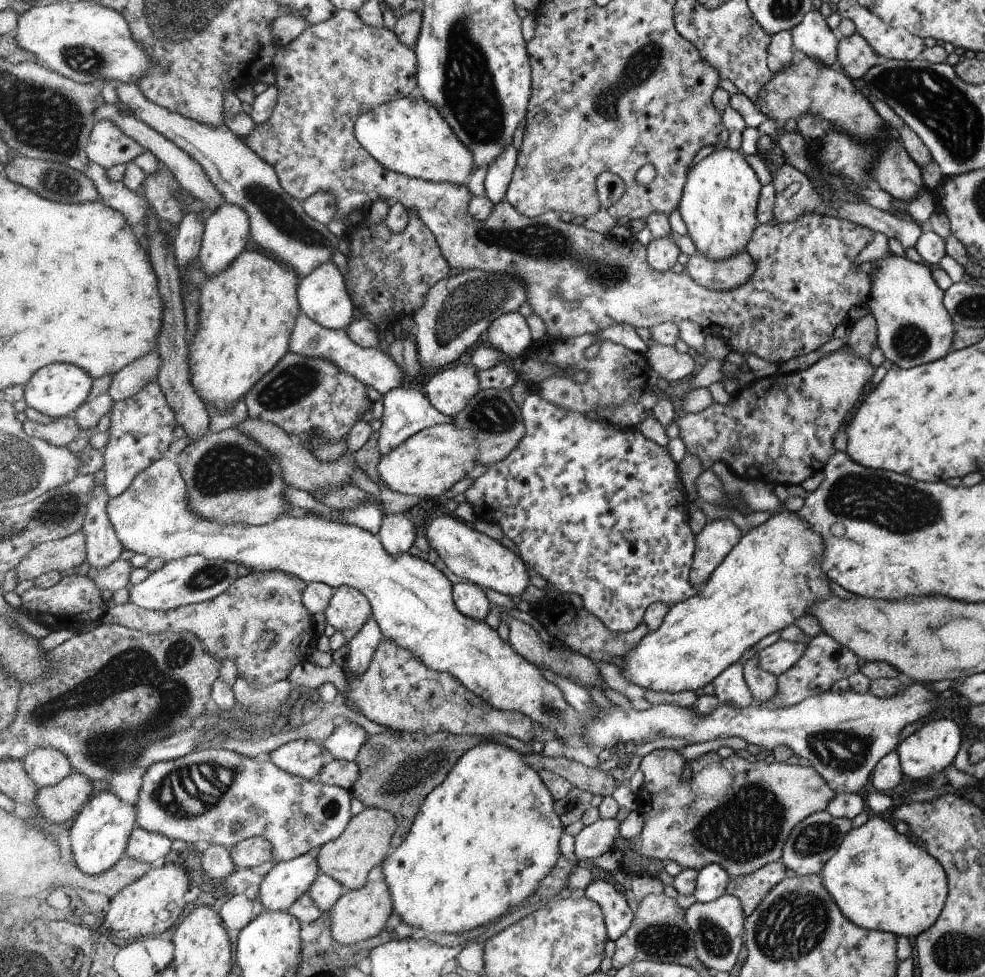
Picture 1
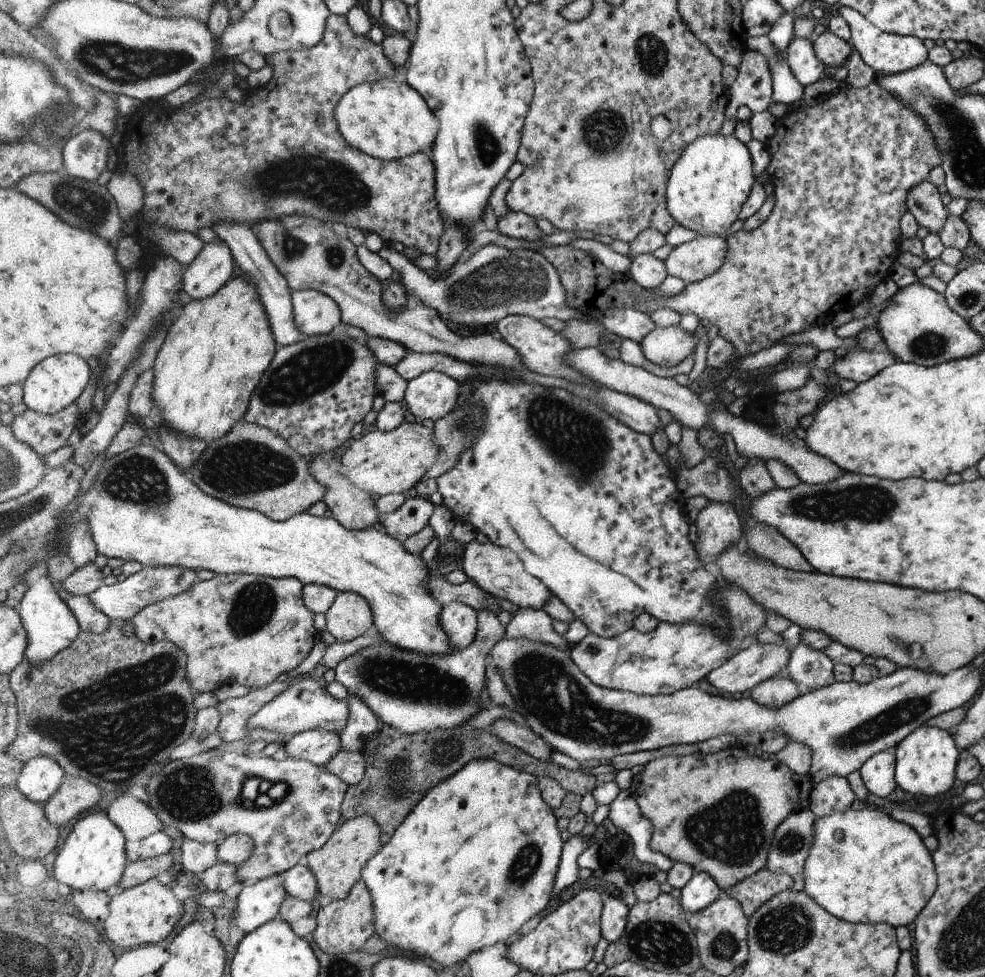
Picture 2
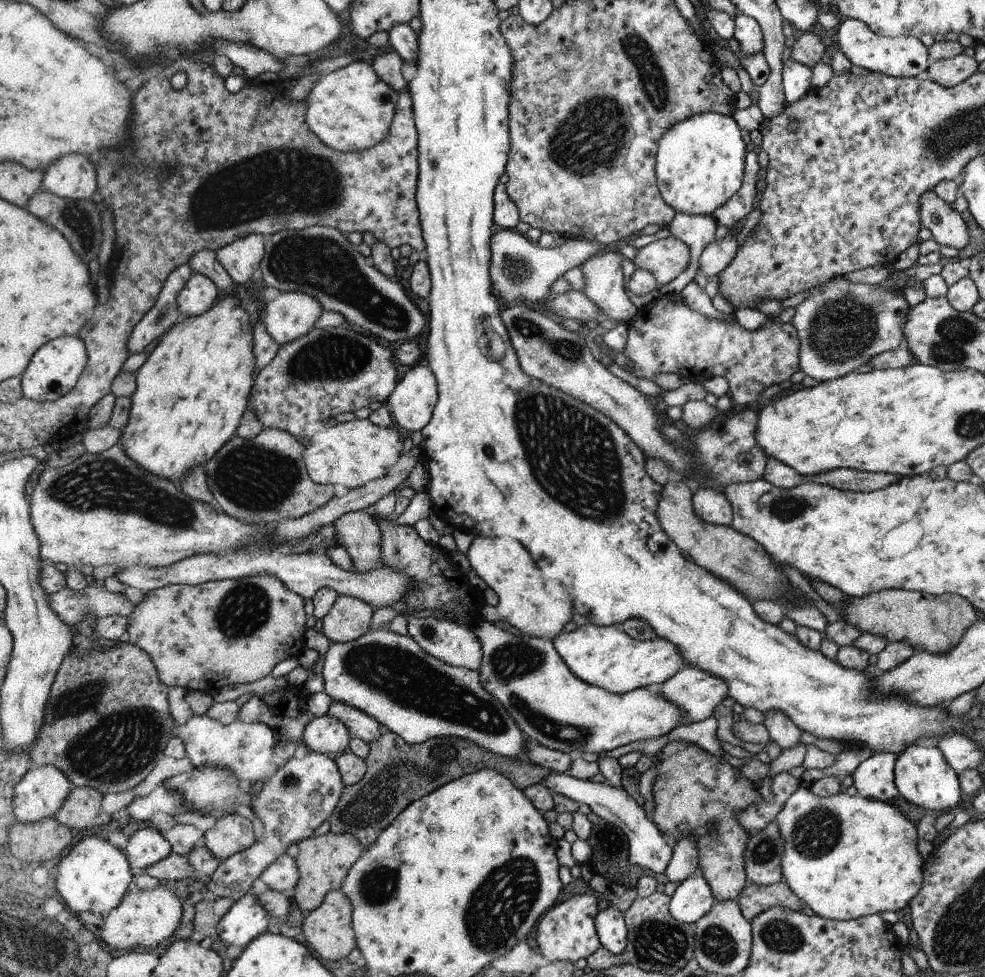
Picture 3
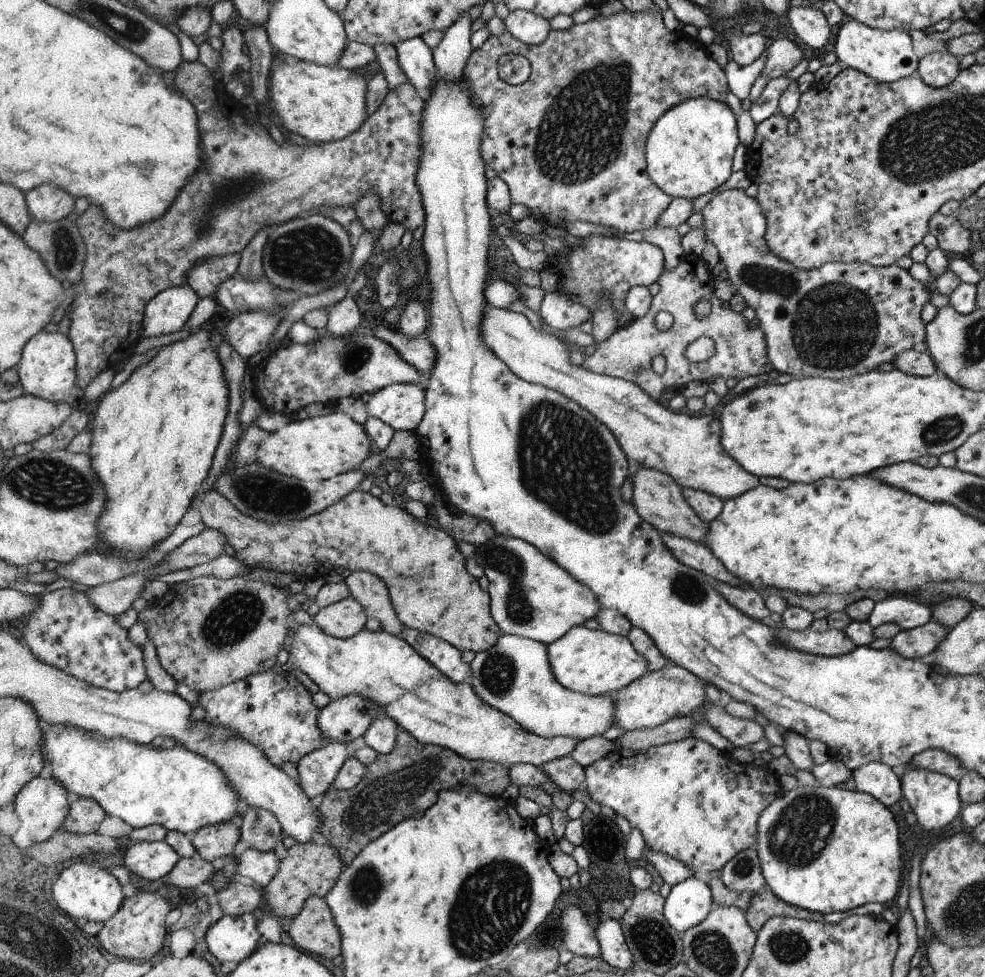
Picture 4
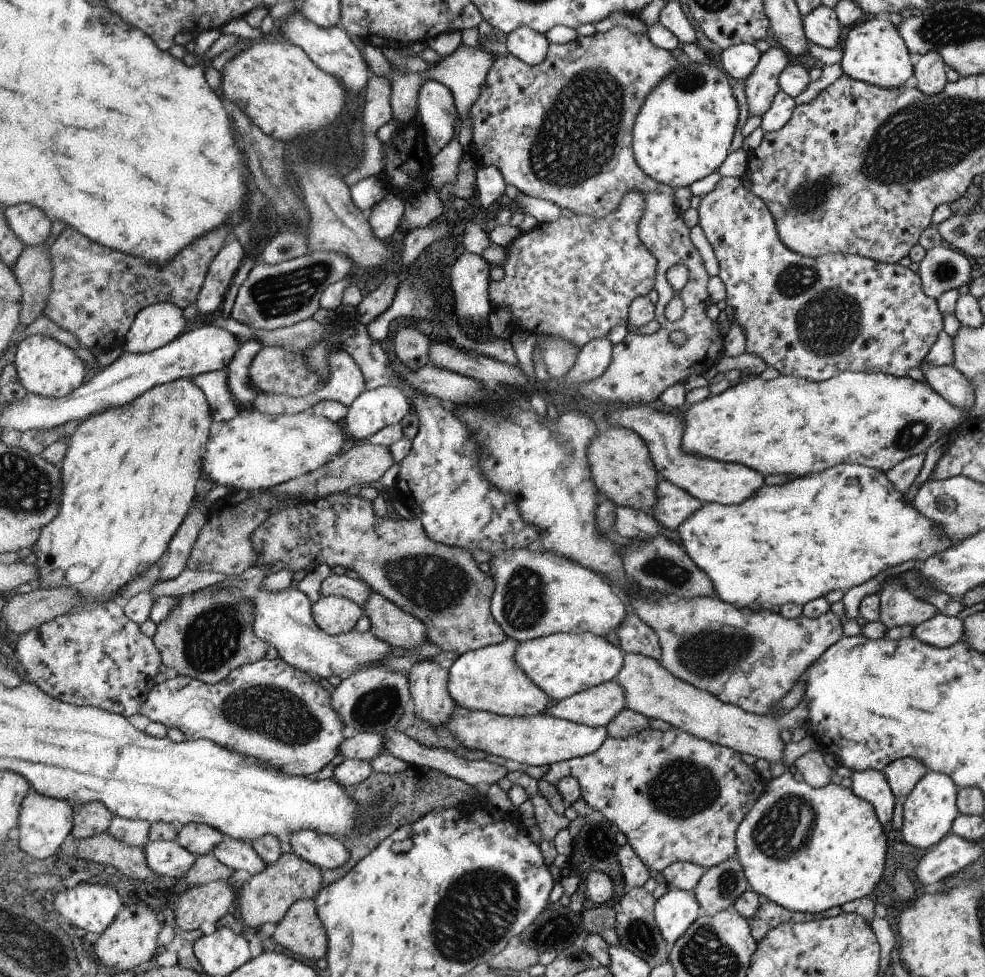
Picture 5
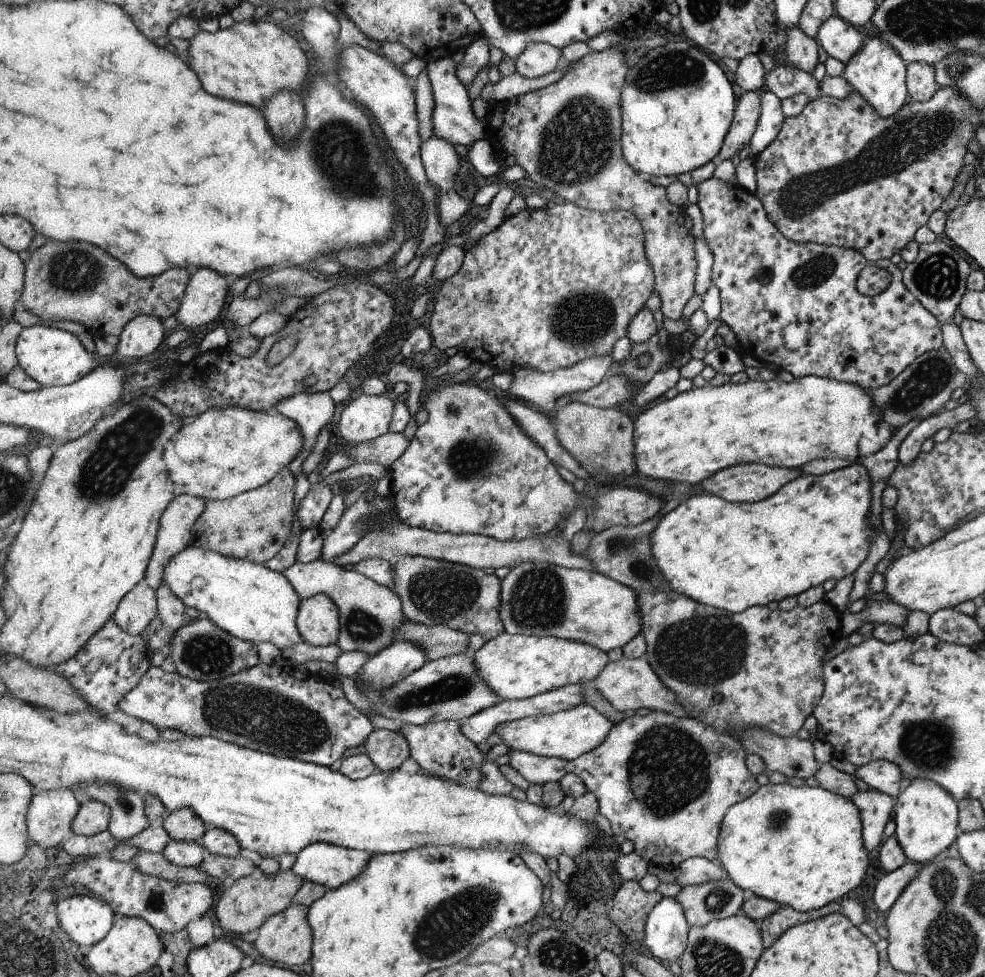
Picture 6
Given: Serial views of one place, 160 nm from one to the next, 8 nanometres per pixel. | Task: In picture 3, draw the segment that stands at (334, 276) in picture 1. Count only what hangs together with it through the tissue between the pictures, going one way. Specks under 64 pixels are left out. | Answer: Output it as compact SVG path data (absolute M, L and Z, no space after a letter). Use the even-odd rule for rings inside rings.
M301 292L282 293L276 300L267 302L265 310L265 329L271 337L280 345L289 343L303 337L314 329L314 324L320 320L325 308L317 301L317 298Z

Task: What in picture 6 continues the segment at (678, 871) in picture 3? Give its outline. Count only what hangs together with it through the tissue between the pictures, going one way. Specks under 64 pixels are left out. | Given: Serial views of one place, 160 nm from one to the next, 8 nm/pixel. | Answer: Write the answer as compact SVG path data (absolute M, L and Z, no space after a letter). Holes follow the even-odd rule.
M650 711L647 716L641 718L637 714L633 717L626 718L626 720L614 725L612 731L609 732L606 740L599 744L593 751L587 752L585 755L579 756L577 759L561 759L558 757L541 757L526 752L509 750L512 756L511 764L522 776L529 782L535 785L544 786L546 783L558 783L560 779L564 778L569 773L574 773L582 779L588 793L592 793L599 804L599 813L603 821L610 824L610 829L614 836L622 838L623 840L630 840L634 844L634 852L639 854L649 864L660 866L661 868L671 869L677 867L678 864L684 862L686 859L693 859L694 857L704 857L709 861L718 862L720 852L720 832L722 831L722 824L724 824L725 816L728 814L736 804L743 800L749 799L756 791L758 791L758 782L754 778L755 774L750 774L750 770L746 768L744 760L746 760L747 752L745 748L735 738L728 738L720 730L717 730L712 725L707 725L705 722L698 721L694 718L678 716L678 714L659 713Z

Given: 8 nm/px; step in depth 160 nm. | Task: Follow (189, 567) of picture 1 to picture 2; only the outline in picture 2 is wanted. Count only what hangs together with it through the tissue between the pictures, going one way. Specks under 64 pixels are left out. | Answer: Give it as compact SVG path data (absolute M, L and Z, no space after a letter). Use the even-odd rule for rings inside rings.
M180 565L146 567L131 577L121 578L116 585L104 585L88 597L88 600L96 607L100 607L111 619L131 620L145 608L164 602L170 597L178 596L190 590L190 587L198 582L202 582L202 580L199 580L197 569L189 569Z

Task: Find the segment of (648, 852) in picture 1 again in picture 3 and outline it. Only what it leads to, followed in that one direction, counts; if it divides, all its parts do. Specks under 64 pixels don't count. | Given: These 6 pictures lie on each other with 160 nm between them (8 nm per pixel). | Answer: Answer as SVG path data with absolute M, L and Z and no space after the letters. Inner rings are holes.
M678 739L664 744L658 753L656 776L652 782L651 793L654 801L652 821L664 834L664 838L671 845L681 839L693 841L697 848L699 871L708 881L716 902L737 900L748 884L745 856L747 843L752 838L749 830L741 825L739 813L764 802L765 795L761 787L744 777L728 754L716 756L694 743Z

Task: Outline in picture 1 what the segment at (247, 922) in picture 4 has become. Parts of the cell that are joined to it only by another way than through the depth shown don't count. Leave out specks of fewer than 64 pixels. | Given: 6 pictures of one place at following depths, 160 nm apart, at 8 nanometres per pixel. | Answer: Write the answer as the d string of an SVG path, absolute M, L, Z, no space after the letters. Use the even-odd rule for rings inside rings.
M304 853L289 861L279 862L264 876L259 899L266 911L286 911L295 900L310 892L319 875L317 856Z

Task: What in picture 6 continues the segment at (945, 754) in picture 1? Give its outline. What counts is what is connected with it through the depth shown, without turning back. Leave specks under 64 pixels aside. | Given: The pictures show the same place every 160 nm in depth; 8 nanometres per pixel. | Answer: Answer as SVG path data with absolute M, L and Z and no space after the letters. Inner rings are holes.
M918 777L917 779L908 780L901 793L895 799L895 809L893 810L892 818L897 827L894 836L908 860L928 864L938 856L945 856L948 846L962 833L960 827L960 808L958 808L958 802L954 796L936 781Z

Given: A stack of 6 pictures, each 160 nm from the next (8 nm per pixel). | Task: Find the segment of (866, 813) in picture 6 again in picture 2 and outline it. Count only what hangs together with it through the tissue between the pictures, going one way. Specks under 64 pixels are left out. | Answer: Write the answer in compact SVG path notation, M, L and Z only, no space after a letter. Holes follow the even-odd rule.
M890 750L875 754L860 768L862 780L874 796L884 798L896 788L895 764L895 753Z

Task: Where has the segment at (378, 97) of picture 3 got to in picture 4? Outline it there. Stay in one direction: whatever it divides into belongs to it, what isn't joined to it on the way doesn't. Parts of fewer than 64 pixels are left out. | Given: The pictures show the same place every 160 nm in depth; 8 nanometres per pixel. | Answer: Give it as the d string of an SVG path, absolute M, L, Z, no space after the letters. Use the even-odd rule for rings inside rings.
M282 60L275 62L271 67L271 76L268 82L272 82L270 89L274 102L272 112L276 115L276 122L280 127L304 136L310 143L332 143L346 139L360 131L367 120L367 88L368 80L356 70L343 69L336 66L317 65L316 63L302 60Z

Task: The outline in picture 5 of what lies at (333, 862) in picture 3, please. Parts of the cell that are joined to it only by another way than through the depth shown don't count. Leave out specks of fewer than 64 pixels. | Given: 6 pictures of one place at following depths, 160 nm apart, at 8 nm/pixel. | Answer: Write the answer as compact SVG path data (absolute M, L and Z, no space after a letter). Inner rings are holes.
M294 851L283 854L274 864L257 875L252 875L251 881L247 882L237 899L237 909L244 918L245 926L252 933L268 922L279 923L285 918L290 908L296 902L314 899L323 886L323 870L318 865L298 856Z

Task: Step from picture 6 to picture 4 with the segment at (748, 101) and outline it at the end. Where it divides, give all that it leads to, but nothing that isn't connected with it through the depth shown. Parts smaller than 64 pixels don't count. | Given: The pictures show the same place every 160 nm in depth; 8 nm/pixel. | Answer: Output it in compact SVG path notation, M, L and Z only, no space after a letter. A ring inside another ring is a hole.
M788 37L775 40L767 47L766 64L760 75L770 81L784 77L804 58L804 52Z

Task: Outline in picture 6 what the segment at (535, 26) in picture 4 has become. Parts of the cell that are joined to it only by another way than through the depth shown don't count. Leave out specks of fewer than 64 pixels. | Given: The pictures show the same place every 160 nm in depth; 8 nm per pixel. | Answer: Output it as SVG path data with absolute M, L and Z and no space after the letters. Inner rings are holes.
M532 41L527 44L525 51L517 56L515 66L516 72L522 76L536 78L550 74L558 66L561 66L562 62L562 53L559 48L548 43Z

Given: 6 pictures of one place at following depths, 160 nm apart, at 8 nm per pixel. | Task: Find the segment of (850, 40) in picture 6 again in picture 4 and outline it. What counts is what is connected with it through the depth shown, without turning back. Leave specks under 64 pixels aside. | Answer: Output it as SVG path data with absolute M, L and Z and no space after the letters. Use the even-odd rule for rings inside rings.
M819 3L811 6L790 7L786 23L804 44L814 50L828 45L830 37L835 33L825 13L821 11Z

